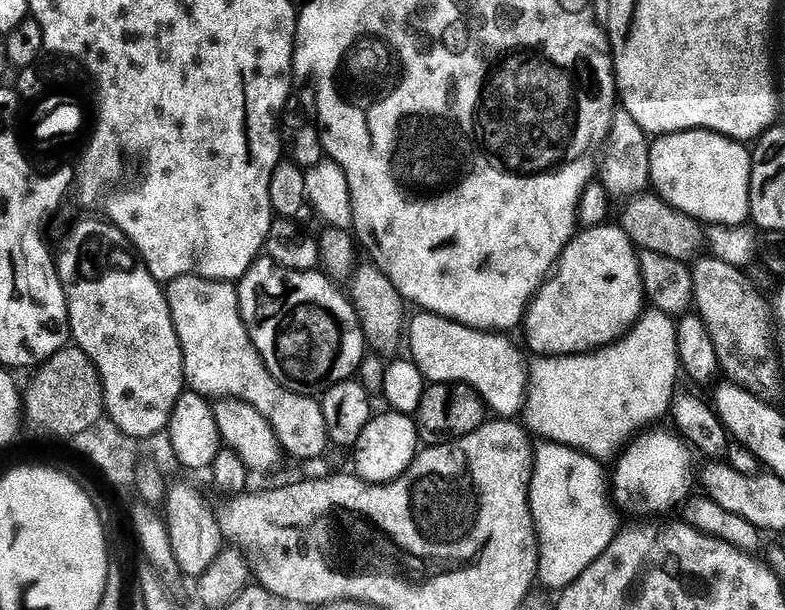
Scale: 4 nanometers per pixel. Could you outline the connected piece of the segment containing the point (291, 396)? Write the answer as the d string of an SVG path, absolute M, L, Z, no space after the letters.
M179 276L176 280L167 281L166 295L170 314L174 322L174 330L180 339L182 354L184 355L184 374L186 384L193 393L205 398L231 398L248 403L264 415L273 426L281 447L290 455L297 456L300 460L311 462L325 455L328 448L327 420L321 408L319 399L311 400L308 394L301 394L291 387L285 386L274 373L269 370L260 351L248 333L248 327L240 313L240 299L236 293L237 285L229 282L227 286L216 286L216 280L209 280L206 276Z

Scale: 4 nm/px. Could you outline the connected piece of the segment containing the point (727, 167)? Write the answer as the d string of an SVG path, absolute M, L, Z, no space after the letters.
M693 128L691 132L666 132L657 135L651 141L650 148L651 187L657 192L659 199L679 212L683 212L692 219L699 220L704 226L720 225L726 228L739 228L749 223L752 211L750 210L750 182L752 181L752 154L741 141L731 140L721 132L707 132L704 128Z

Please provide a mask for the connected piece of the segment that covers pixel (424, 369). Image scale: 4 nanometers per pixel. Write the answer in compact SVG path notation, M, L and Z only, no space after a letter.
M417 311L417 316L411 317L406 328L406 344L412 353L410 359L417 364L425 381L433 384L468 384L479 392L485 405L497 417L516 418L521 415L524 406L524 397L528 395L528 364L524 356L511 344L504 334L481 332L479 328L467 328L456 320L447 320L437 312Z

